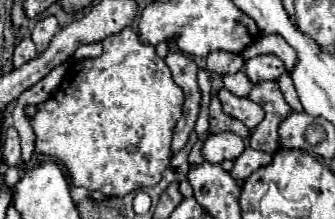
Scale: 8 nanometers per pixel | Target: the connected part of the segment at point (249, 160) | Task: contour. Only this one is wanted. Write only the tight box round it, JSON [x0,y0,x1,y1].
[230,146,272,182]

